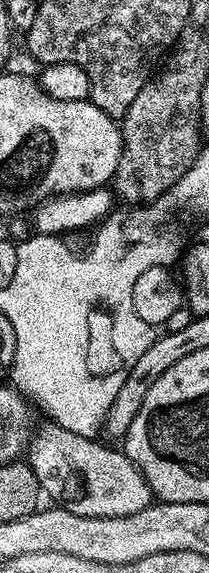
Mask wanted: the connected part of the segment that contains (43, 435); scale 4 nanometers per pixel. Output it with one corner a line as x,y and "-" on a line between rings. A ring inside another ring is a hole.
51,420
36,430
26,461
40,484
41,491
58,501
74,505
77,514
91,518
119,518
142,512
152,505
154,495
142,472
128,459
123,449
103,446
96,438
78,436
-
76,502
76,503
74,503

